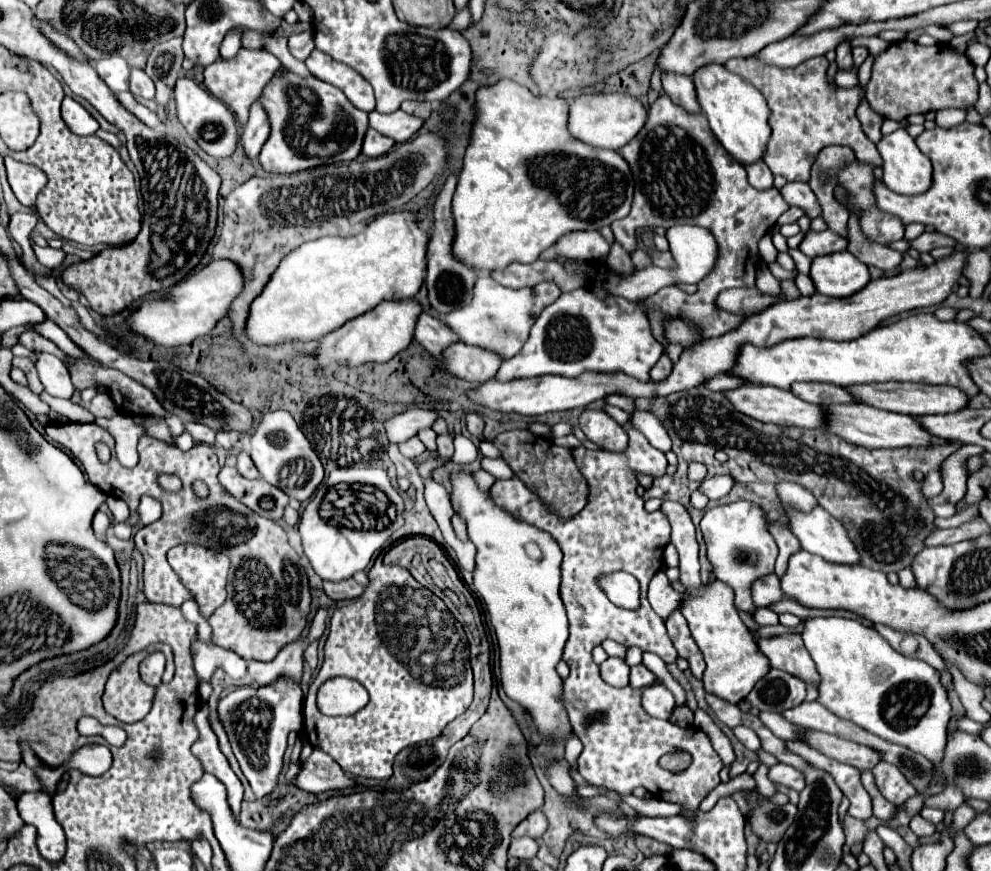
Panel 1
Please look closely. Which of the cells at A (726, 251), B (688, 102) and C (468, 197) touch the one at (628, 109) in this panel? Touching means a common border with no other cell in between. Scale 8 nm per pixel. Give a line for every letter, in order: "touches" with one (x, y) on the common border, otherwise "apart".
A: touches (638, 131)
B: apart
C: touches (578, 138)

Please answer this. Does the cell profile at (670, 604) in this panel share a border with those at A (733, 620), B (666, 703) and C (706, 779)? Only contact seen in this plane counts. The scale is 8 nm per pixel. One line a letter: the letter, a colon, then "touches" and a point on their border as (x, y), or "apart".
A: touches (682, 601)
B: apart
C: touches (650, 603)

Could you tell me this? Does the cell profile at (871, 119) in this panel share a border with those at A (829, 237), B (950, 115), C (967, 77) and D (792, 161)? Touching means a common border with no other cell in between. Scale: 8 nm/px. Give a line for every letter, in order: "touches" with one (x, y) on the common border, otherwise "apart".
A: apart
B: apart
C: touches (873, 108)
D: touches (860, 123)

